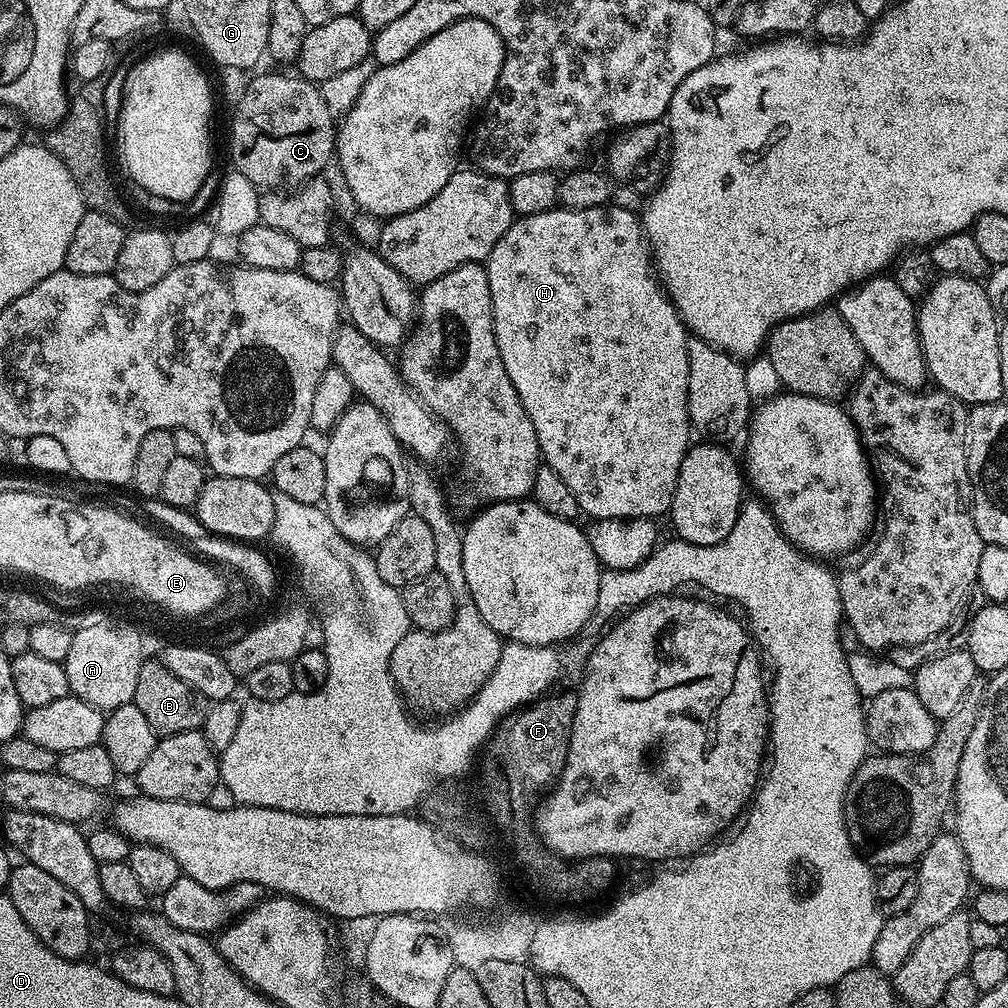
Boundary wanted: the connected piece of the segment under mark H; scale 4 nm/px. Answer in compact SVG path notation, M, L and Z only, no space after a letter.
M557 206L548 212L522 216L513 219L512 224L498 238L494 250L490 250L486 261L490 302L492 303L492 321L494 334L498 342L498 354L502 354L502 366L518 390L518 398L534 422L534 434L538 434L538 446L543 463L574 494L581 513L592 520L642 520L660 518L672 507L674 490L680 473L680 463L689 450L690 425L688 423L688 379L690 362L688 361L688 341L690 333L680 321L676 305L665 292L655 271L652 250L644 237L644 226L639 215L628 208L565 208Z

